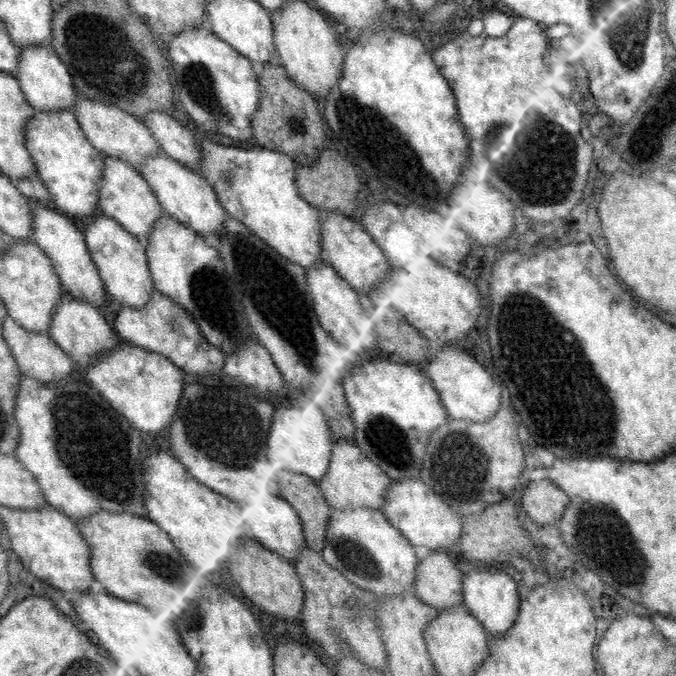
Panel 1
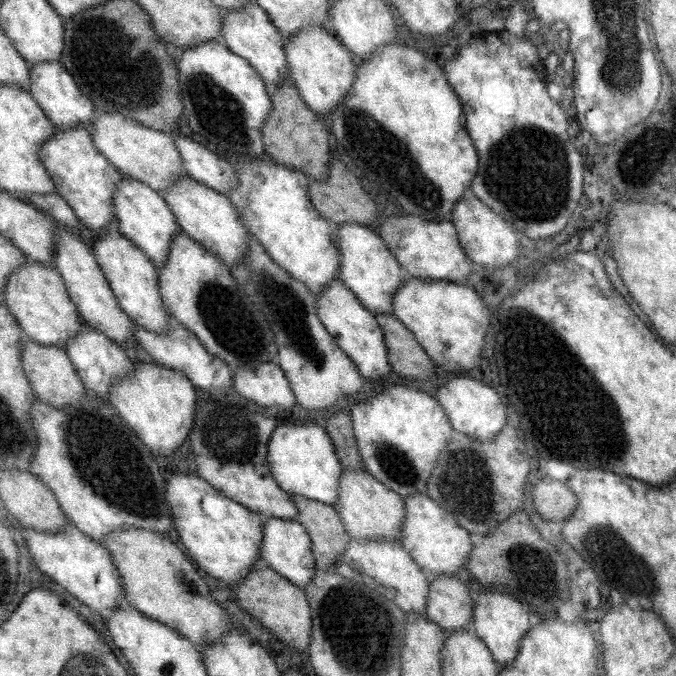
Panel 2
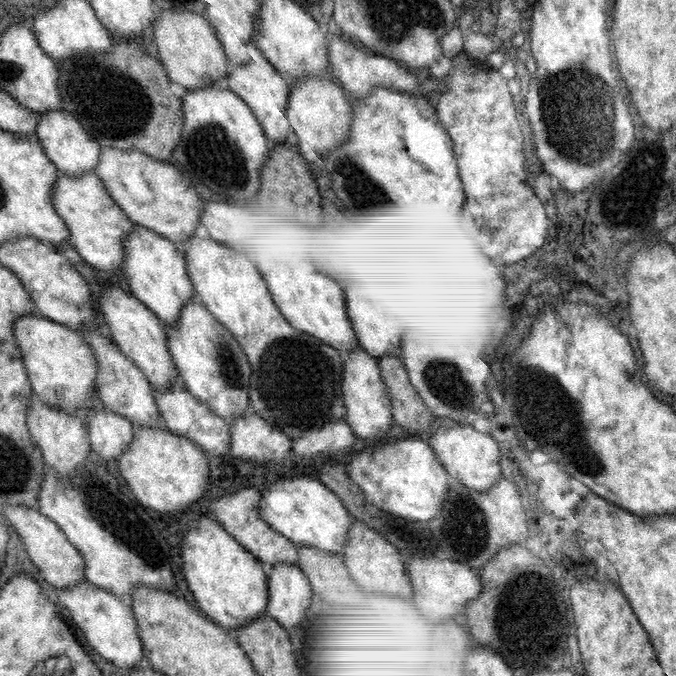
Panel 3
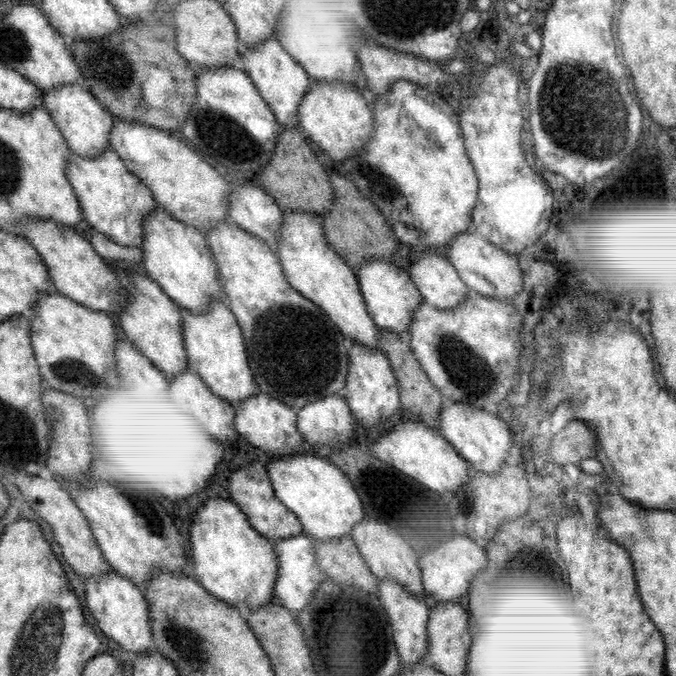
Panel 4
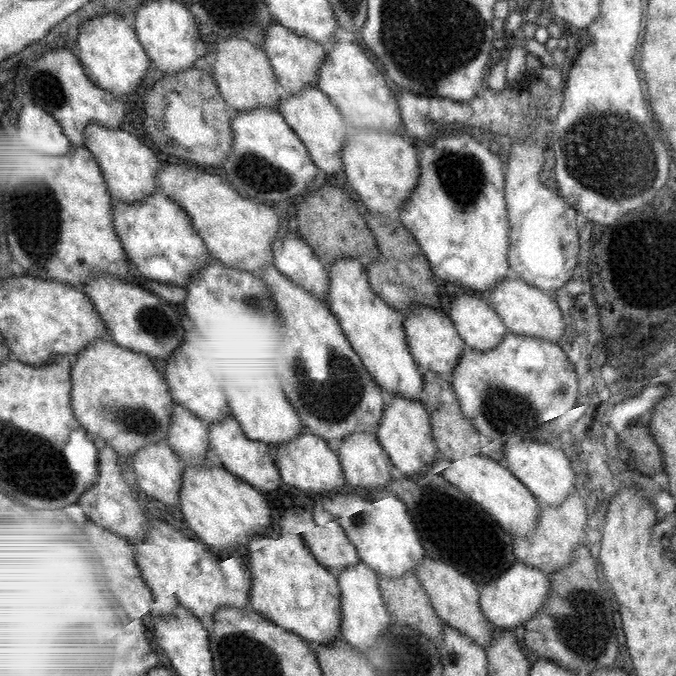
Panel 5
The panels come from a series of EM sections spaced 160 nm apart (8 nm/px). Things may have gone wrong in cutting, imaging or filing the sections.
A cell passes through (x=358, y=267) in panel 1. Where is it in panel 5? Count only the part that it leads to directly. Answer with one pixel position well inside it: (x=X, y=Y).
(x=432, y=337)

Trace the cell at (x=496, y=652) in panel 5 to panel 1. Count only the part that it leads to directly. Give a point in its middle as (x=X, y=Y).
(x=438, y=582)

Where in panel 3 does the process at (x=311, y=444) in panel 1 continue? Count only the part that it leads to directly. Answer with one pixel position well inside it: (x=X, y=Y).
(x=304, y=511)

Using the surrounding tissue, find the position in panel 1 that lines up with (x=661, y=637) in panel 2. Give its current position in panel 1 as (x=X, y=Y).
(x=666, y=633)

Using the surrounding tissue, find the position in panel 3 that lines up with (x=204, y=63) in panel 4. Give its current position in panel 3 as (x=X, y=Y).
(x=209, y=101)

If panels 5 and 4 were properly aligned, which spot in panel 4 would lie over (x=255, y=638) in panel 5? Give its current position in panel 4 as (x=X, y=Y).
(x=207, y=620)

